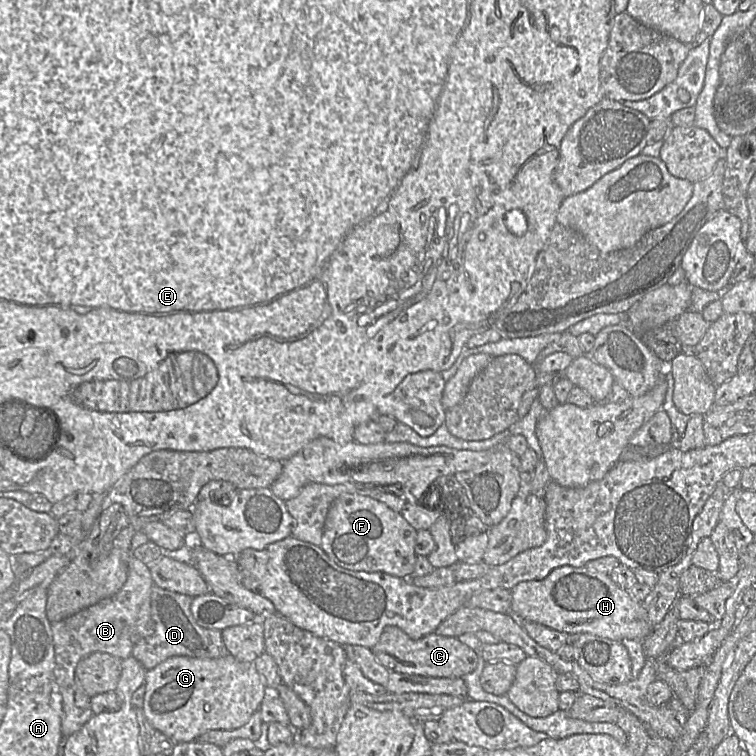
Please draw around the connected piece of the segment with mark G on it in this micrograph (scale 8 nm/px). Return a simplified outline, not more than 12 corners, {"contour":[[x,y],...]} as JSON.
{"contour":[[171,657],[145,717],[176,744],[235,730],[269,693],[254,663]]}

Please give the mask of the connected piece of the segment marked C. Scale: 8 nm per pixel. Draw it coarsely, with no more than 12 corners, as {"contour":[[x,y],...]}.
{"contour":[[387,626],[371,648],[397,673],[462,678],[478,665],[457,637]]}

